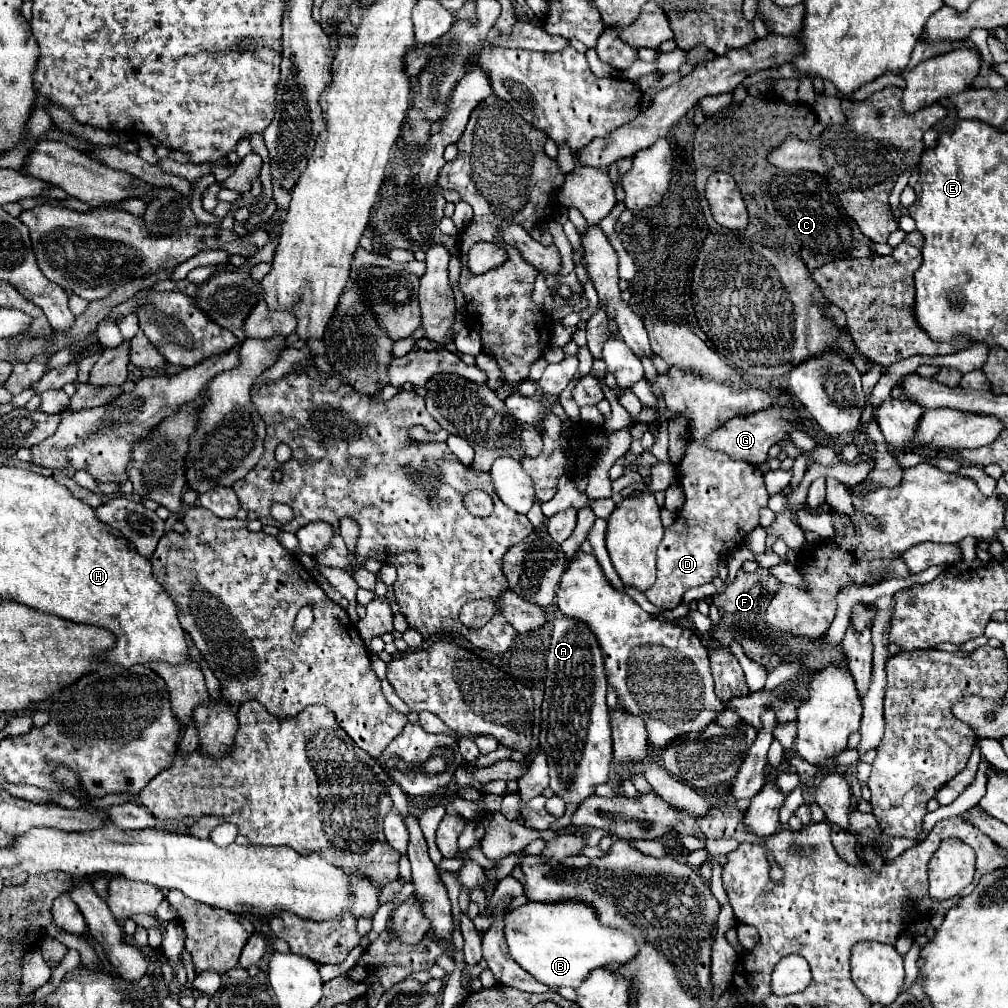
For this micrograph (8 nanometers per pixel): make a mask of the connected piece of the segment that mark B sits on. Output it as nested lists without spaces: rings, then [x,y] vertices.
[[[574,901],[558,905],[524,903],[506,915],[504,935],[512,959],[550,989],[578,987],[590,969],[626,963],[636,953],[636,943],[630,935],[602,927],[588,905]]]

